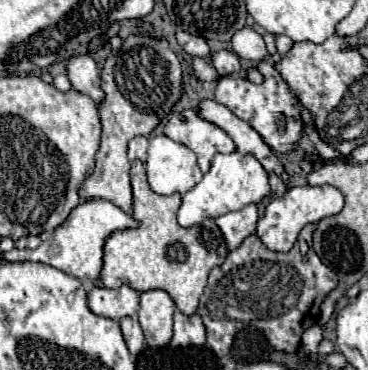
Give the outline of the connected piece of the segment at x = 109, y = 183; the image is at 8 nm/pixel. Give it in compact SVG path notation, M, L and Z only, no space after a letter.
M130 34L122 42L122 48L106 58L102 68L102 90L106 92L106 100L98 108L102 120L102 144L96 154L96 168L92 176L82 184L80 200L104 198L114 202L122 210L130 212L132 188L130 160L126 160L128 142L134 136L148 136L180 100L182 96L180 60L172 52L166 38Z

